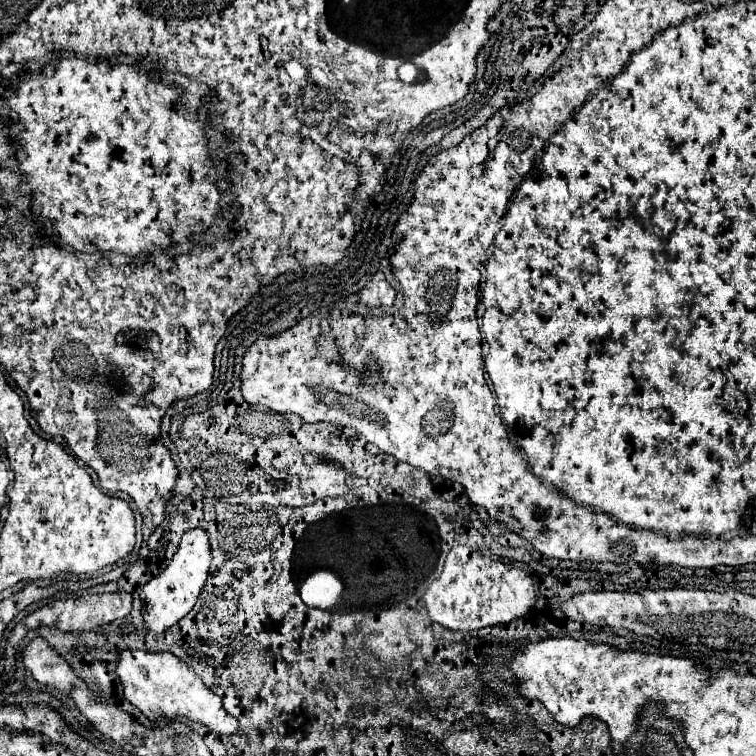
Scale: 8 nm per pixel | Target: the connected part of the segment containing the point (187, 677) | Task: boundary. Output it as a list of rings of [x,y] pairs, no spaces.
[[[125,649],[117,659],[117,677],[123,685],[123,697],[133,703],[145,717],[187,717],[191,721],[207,725],[215,733],[237,733],[237,719],[231,717],[221,703],[221,697],[215,695],[197,673],[181,663],[173,653],[149,653],[149,651],[131,651]]]

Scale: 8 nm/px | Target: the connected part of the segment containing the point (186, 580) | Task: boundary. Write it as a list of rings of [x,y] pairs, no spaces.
[[[197,527],[191,531],[185,531],[179,543],[177,553],[173,555],[171,563],[167,565],[165,571],[155,575],[145,587],[141,587],[141,599],[147,603],[143,611],[143,619],[147,627],[155,633],[163,633],[171,625],[175,625],[179,619],[183,619],[193,605],[199,599],[201,589],[205,587],[205,581],[209,577],[209,567],[211,567],[211,545],[207,537],[207,529]]]

